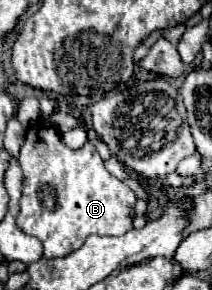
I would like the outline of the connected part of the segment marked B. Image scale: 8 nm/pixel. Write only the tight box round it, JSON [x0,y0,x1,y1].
[17,126,137,258]

